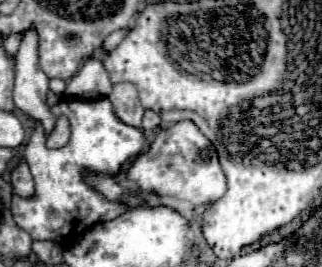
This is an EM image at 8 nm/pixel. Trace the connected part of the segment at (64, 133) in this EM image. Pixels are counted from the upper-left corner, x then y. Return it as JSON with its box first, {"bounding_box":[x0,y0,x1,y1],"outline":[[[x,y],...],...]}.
{"bounding_box":[47,117,69,149],"outline":[[[61,117],[61,119],[55,123],[55,129],[51,131],[51,135],[49,135],[49,139],[47,139],[47,147],[49,147],[49,149],[59,149],[59,147],[63,147],[67,141],[69,141],[69,123],[67,123],[67,119]]]}

